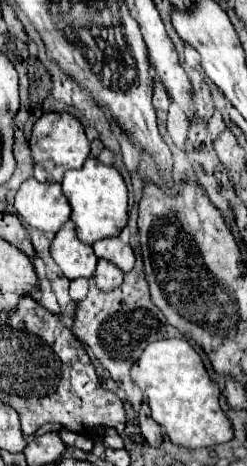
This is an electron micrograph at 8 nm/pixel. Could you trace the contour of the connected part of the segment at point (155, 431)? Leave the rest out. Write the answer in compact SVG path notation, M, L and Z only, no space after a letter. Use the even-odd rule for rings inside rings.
M142 403L142 409L138 411L138 423L142 429L142 437L146 443L154 449L162 449L162 429L160 425L150 417L150 407L148 403Z

